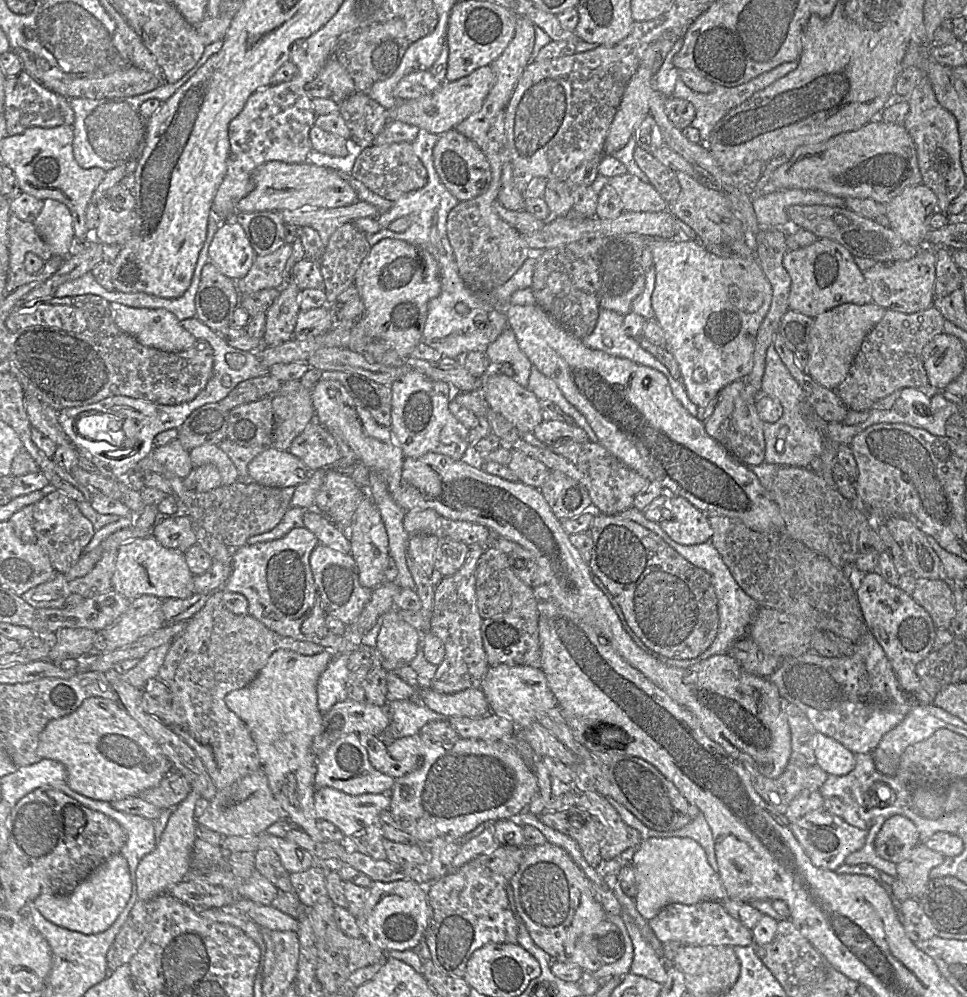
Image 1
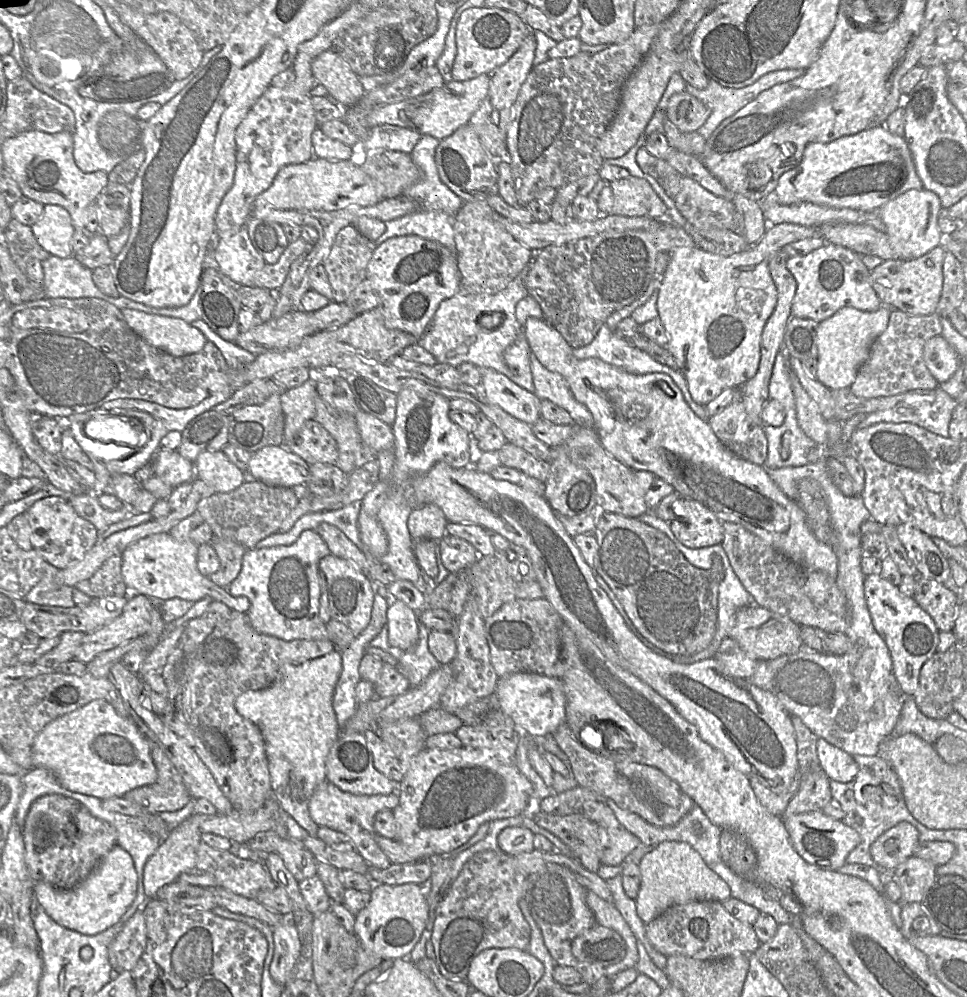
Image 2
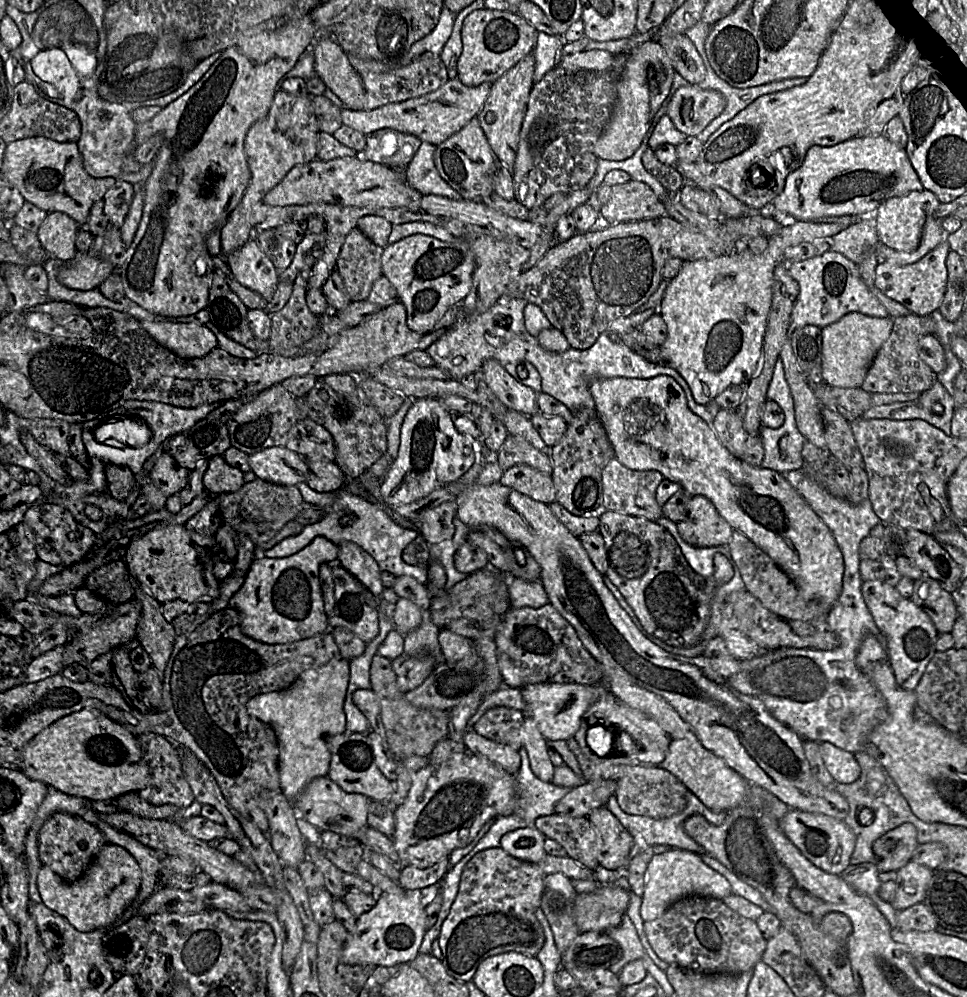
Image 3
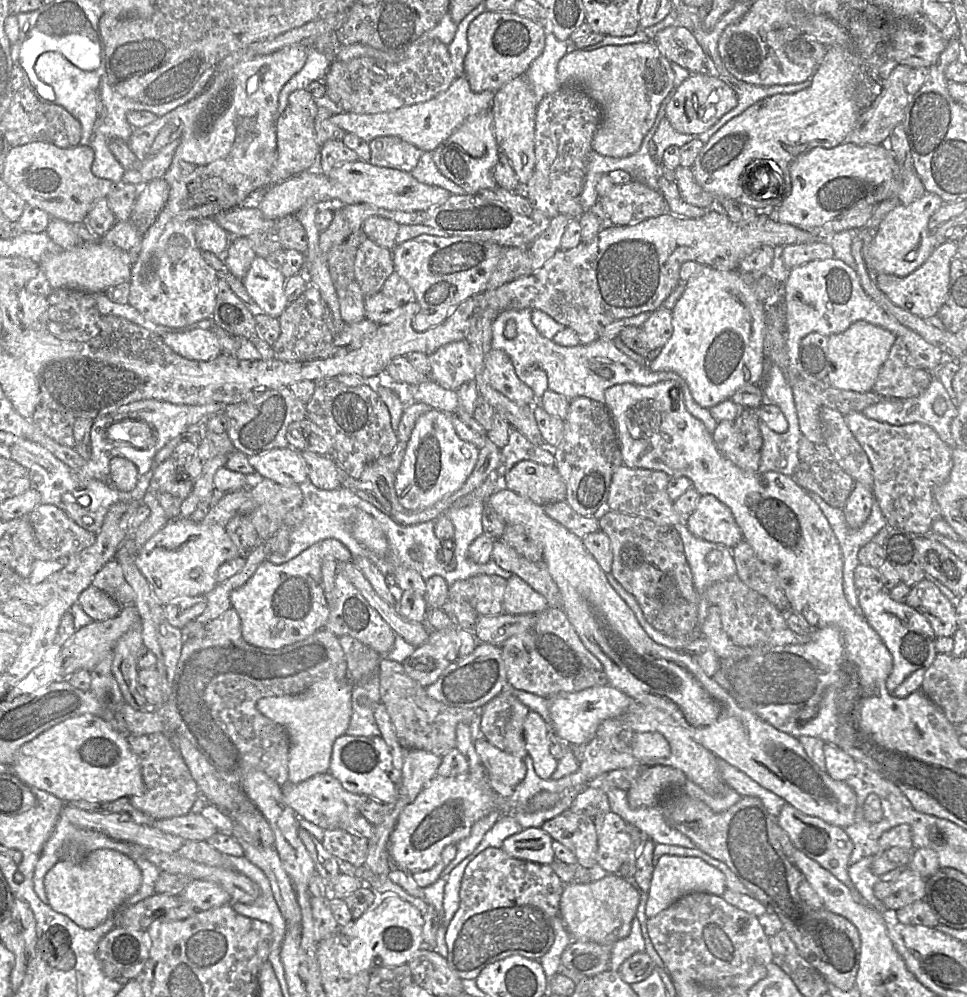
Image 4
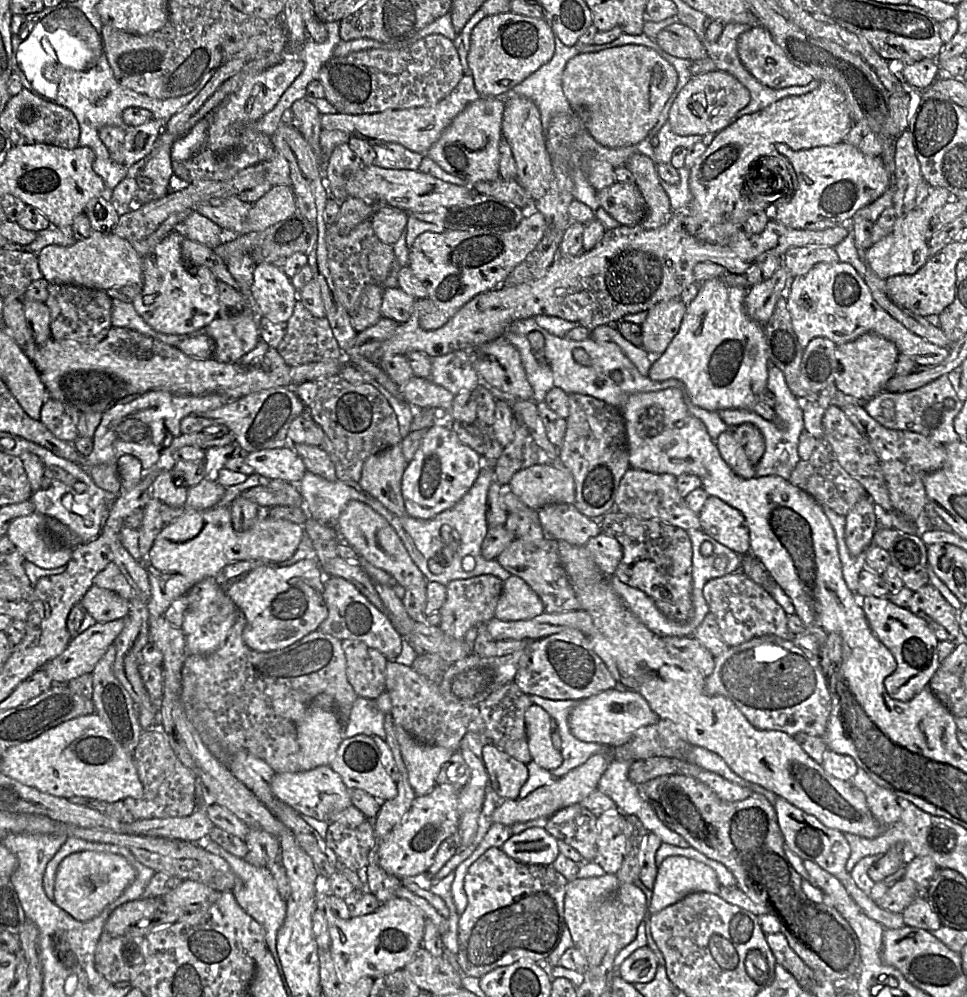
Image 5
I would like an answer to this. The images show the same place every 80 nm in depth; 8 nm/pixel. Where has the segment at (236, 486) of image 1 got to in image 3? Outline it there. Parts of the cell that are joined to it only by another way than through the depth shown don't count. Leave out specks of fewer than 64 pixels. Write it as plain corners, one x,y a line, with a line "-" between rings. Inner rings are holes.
261,479
245,483
240,490
218,497
223,525
245,533
257,547
273,537
287,522
294,519
304,503
297,486
283,486

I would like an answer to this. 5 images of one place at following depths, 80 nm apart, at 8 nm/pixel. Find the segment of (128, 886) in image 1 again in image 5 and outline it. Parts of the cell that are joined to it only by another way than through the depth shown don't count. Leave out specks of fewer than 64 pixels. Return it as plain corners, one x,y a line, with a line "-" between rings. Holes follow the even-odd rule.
83,851
62,860
55,875
54,903
78,921
88,921
115,901
133,882
135,870
121,855

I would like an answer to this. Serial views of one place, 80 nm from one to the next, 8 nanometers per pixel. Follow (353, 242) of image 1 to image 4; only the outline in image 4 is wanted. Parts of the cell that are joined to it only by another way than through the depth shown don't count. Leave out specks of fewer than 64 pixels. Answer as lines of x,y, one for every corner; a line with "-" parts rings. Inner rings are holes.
366,238
358,248
354,263
355,279
362,293
366,297
375,295
393,271
391,250

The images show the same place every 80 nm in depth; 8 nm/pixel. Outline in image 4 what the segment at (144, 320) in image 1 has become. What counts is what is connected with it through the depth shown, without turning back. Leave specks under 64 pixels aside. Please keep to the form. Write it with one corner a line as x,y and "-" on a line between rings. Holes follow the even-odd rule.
211,329
169,332
162,340
175,353
192,361
209,361
221,353
219,341

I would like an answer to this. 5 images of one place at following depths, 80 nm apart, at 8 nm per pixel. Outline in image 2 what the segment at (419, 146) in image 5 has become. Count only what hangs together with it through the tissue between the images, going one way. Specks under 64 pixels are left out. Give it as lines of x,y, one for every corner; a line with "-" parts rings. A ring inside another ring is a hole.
481,74
466,81
453,80
426,94
376,107
367,117
367,123
371,129
385,124
396,125
417,131
421,135
433,136
441,141
468,123
486,97
489,86
489,74

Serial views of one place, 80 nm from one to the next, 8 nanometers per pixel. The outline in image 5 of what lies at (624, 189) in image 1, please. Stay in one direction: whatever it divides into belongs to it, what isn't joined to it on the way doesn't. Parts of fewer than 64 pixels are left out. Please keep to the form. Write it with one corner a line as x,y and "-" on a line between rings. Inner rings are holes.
615,182
596,191
596,199
600,208
620,226
638,225
646,216
645,200
634,183

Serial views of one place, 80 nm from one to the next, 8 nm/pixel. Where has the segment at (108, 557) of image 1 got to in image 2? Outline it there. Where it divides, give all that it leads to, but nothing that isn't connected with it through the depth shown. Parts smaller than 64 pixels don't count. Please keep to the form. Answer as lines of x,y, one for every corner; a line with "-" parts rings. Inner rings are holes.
112,556
87,580
76,584
74,589
91,598
109,596
129,597
130,592
121,573
121,556

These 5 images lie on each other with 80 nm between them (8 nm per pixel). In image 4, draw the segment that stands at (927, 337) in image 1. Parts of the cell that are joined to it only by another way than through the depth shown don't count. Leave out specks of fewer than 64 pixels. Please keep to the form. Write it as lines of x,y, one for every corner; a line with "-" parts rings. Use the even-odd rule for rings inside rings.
896,338
872,391
884,398
911,398
926,390
932,379
932,374
913,360
903,340

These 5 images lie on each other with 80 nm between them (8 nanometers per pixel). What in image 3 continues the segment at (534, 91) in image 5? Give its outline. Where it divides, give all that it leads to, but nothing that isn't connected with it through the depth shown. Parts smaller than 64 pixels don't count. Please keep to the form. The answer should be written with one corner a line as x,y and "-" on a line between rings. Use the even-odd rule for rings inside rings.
538,31
537,43
533,50
535,66
533,82
539,82
543,76
558,65
564,41
560,36
551,36

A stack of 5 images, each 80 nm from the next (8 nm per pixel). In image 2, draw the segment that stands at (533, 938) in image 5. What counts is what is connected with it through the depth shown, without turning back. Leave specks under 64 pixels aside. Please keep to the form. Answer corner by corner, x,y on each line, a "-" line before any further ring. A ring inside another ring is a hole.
500,849
477,853
464,864
433,911
430,941
434,947
434,961
443,976
466,981
471,961
486,949
528,950
531,929
519,901
524,896
529,875
518,866
515,857

